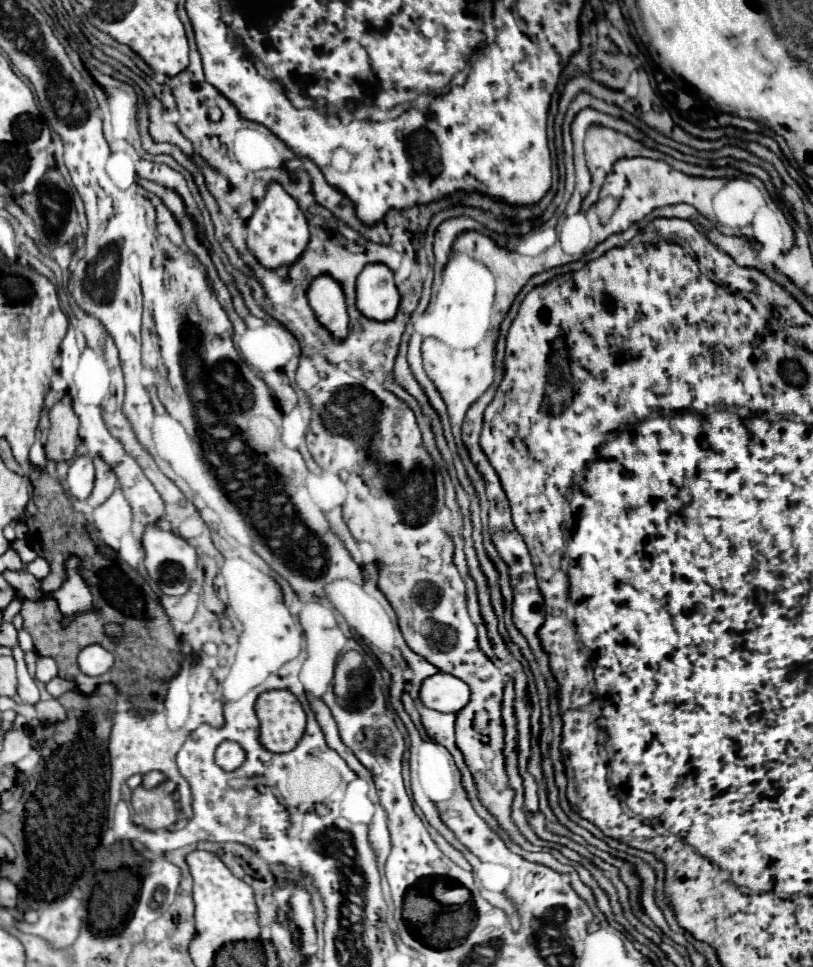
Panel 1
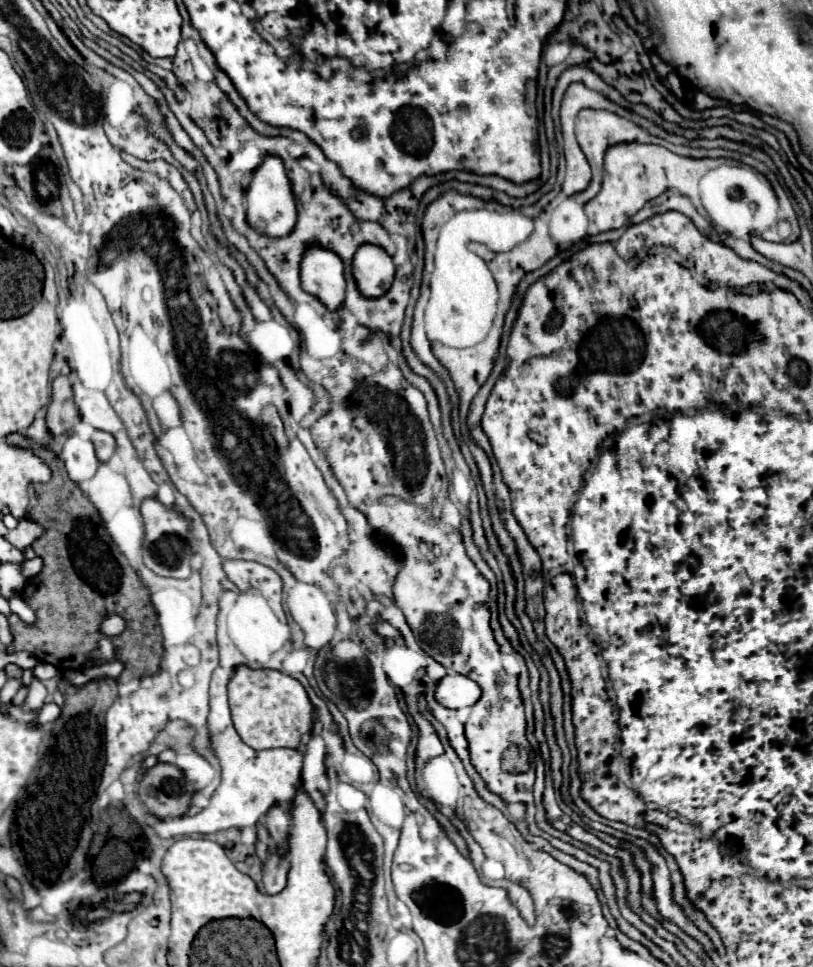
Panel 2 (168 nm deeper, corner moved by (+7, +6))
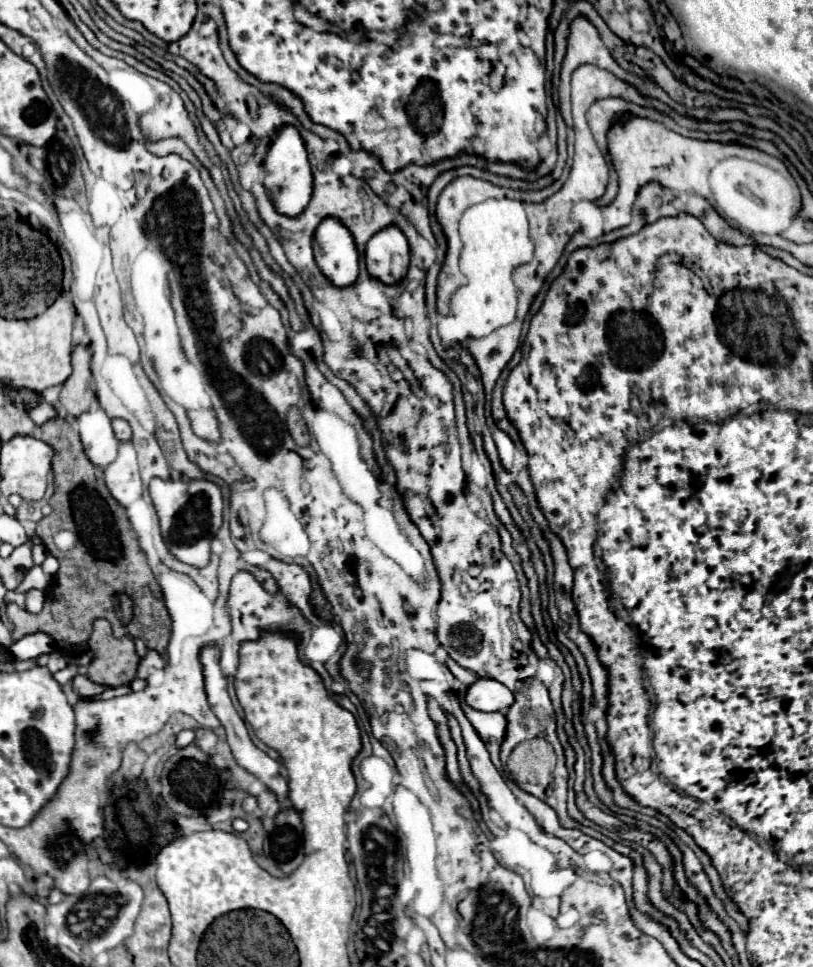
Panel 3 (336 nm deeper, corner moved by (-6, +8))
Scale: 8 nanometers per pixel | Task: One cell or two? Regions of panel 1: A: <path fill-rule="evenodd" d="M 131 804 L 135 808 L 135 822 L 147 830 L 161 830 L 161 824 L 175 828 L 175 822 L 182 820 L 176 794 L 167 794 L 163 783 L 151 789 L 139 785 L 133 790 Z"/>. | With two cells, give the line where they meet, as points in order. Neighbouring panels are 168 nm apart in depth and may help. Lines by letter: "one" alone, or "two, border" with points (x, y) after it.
A: one

